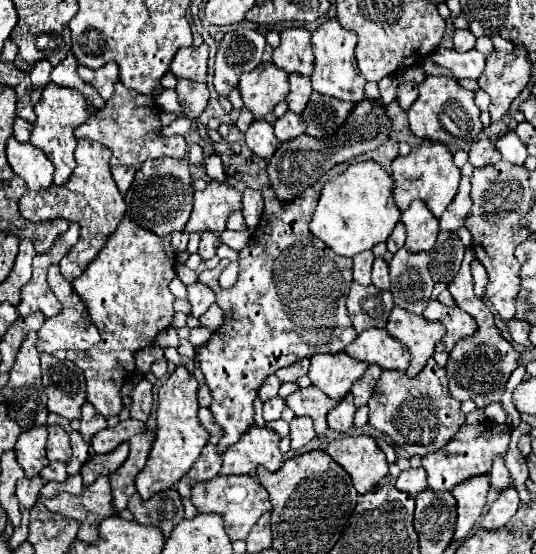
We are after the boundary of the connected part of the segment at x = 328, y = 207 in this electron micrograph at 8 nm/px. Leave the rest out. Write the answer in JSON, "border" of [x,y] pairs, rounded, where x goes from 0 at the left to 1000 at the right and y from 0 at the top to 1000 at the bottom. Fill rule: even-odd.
{"border":[[[683,289],[649,300],[646,310],[601,339],[593,375],[578,401],[582,422],[634,462],[660,462],[720,437],[735,408],[746,401],[746,379],[731,357],[731,339],[735,325],[709,296]]]}

